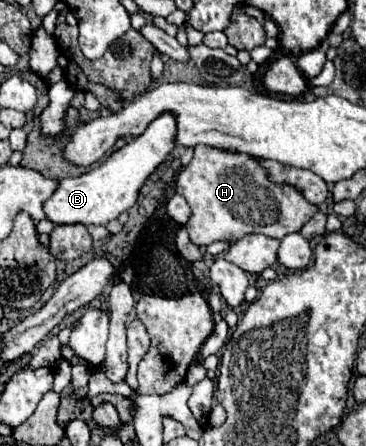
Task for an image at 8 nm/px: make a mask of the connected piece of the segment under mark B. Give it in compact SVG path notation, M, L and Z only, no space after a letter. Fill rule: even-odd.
M165 112L157 120L153 120L141 136L123 146L111 158L107 158L103 166L97 166L95 170L79 178L61 180L55 194L47 198L47 202L43 202L47 220L53 224L105 226L107 222L115 220L121 212L129 210L137 202L139 188L173 148L175 148L175 118Z

